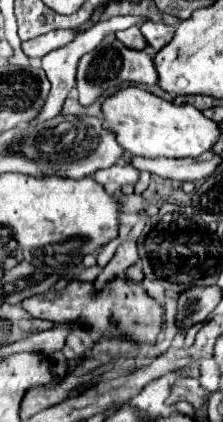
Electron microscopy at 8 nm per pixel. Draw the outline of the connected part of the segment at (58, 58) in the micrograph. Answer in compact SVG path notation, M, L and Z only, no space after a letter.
M115 16L115 18L109 18L109 20L97 22L89 32L79 34L73 42L69 42L69 44L57 48L57 50L53 50L53 52L49 52L49 54L43 58L43 70L47 72L47 78L49 78L49 82L51 82L51 92L49 92L49 96L47 96L47 100L45 100L45 104L43 104L43 108L41 108L41 112L37 114L37 118L31 120L31 124L41 124L41 122L51 120L53 116L57 116L57 114L61 112L65 98L69 96L69 92L71 92L73 86L75 86L77 62L79 62L79 58L81 58L85 52L97 48L97 44L99 44L105 36L115 34L115 32L119 32L119 30L125 30L125 28L129 28L129 26L141 26L141 24L145 24L145 20L147 20L147 16Z

